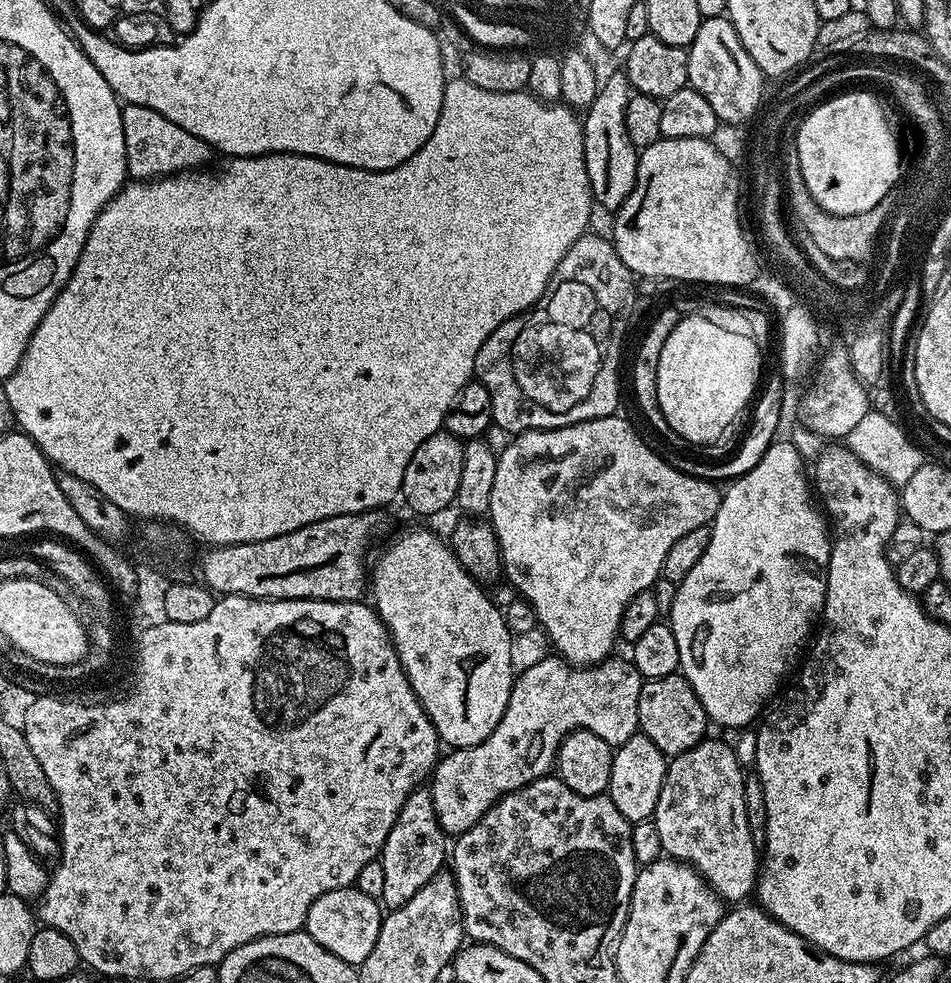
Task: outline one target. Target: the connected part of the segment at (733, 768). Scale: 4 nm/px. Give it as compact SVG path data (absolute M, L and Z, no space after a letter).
M711 738L699 740L690 750L668 760L666 778L662 782L662 794L658 794L658 806L654 813L658 838L662 840L663 855L681 860L683 864L695 868L709 888L724 902L747 901L753 895L758 873L762 867L758 846L750 834L750 826L746 818L745 775L745 769L740 769L740 760L730 745Z

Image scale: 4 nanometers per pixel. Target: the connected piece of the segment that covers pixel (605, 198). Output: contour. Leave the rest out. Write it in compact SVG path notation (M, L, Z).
M616 70L613 76L603 77L594 102L583 113L584 157L586 174L590 178L593 201L614 214L626 202L638 174L638 150L626 134L626 106L630 95L630 85L623 71Z

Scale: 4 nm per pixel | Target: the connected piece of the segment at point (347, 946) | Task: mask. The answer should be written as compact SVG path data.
M355 886L339 888L322 894L310 906L304 928L318 946L330 950L342 962L359 966L374 950L374 942L378 942L378 930L382 919L382 908L377 900L359 892Z

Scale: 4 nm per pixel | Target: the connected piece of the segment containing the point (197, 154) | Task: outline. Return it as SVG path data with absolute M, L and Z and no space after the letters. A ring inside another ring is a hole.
M139 103L127 104L122 108L122 128L126 138L126 162L128 176L133 181L159 180L162 176L174 176L178 172L191 172L205 167L213 149L194 132L182 130L172 118L162 118L158 110L150 110Z

